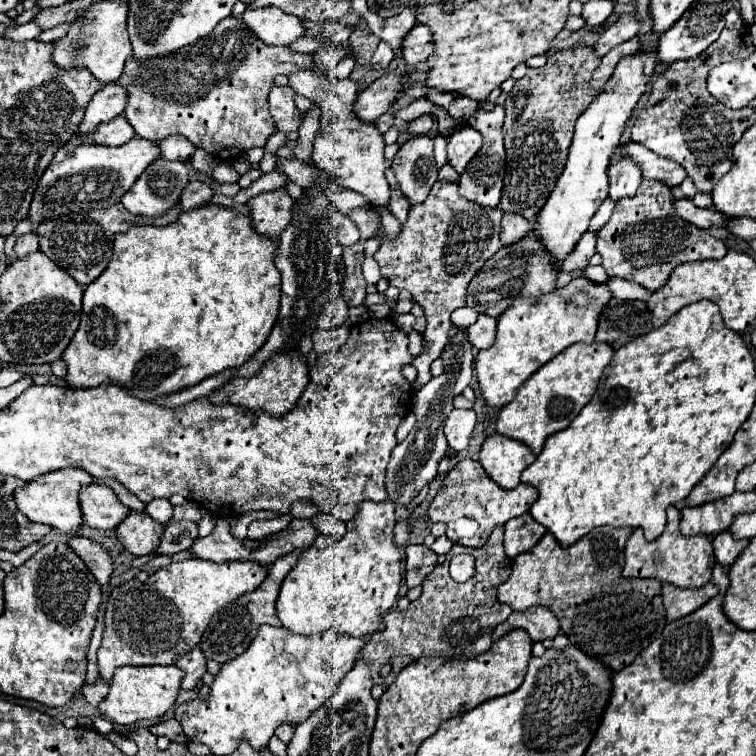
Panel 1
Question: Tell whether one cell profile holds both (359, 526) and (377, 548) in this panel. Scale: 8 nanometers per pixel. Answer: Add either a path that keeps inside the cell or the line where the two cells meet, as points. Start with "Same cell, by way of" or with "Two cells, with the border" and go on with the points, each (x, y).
Same cell, by way of (365, 538)

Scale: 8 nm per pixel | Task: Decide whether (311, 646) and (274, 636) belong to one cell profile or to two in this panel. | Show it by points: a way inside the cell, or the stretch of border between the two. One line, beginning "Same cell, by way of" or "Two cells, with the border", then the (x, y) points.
Same cell, by way of (292, 642)

